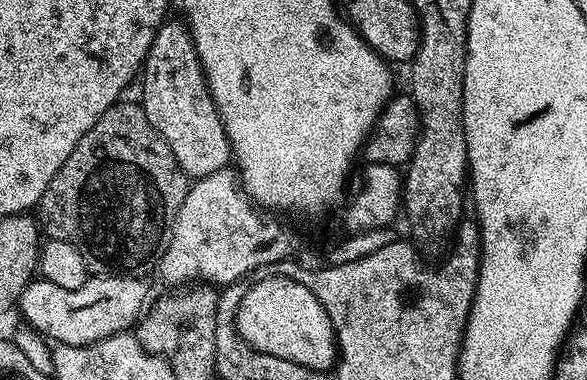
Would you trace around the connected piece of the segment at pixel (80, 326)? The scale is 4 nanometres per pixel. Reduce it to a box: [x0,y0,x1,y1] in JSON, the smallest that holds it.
[17,273,148,345]

